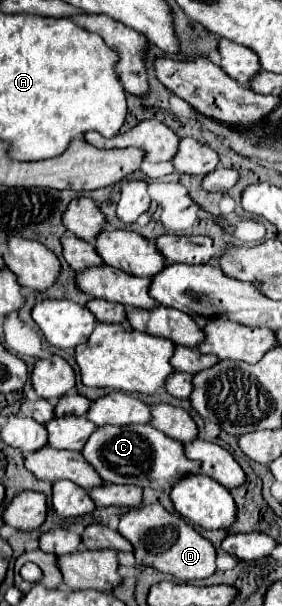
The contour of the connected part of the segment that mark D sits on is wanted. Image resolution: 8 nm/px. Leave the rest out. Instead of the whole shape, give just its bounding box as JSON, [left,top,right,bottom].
[118,505,216,581]

